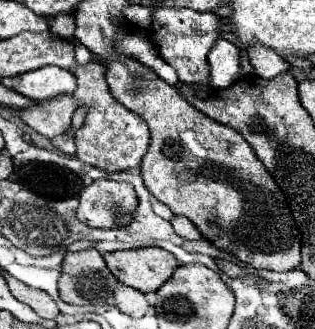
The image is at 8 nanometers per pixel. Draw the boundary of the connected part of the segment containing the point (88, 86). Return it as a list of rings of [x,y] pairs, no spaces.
[[[101,62],[79,66],[75,70],[75,76],[77,76],[77,90],[73,92],[73,98],[79,102],[79,106],[87,108],[85,122],[75,132],[75,144],[77,144],[75,156],[81,162],[97,166],[105,172],[121,172],[137,168],[141,164],[141,158],[145,156],[145,150],[149,148],[147,124],[113,98],[105,82],[105,66]]]

